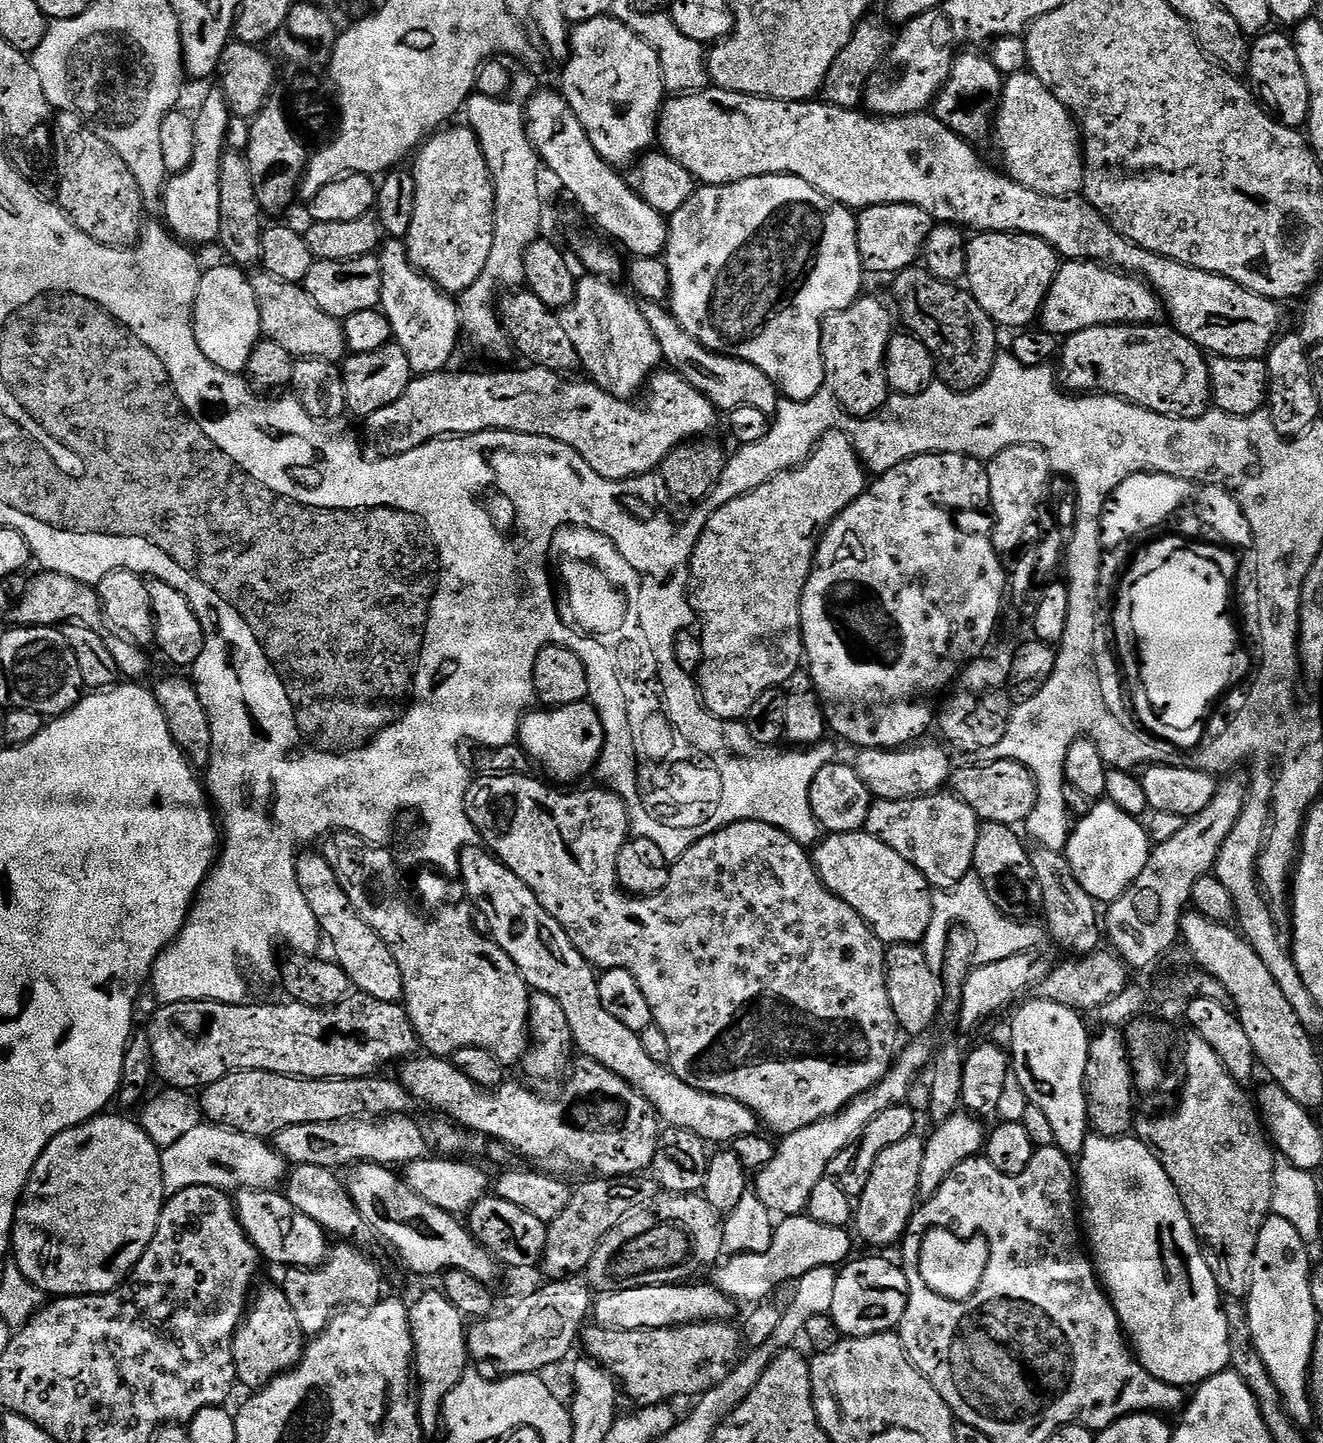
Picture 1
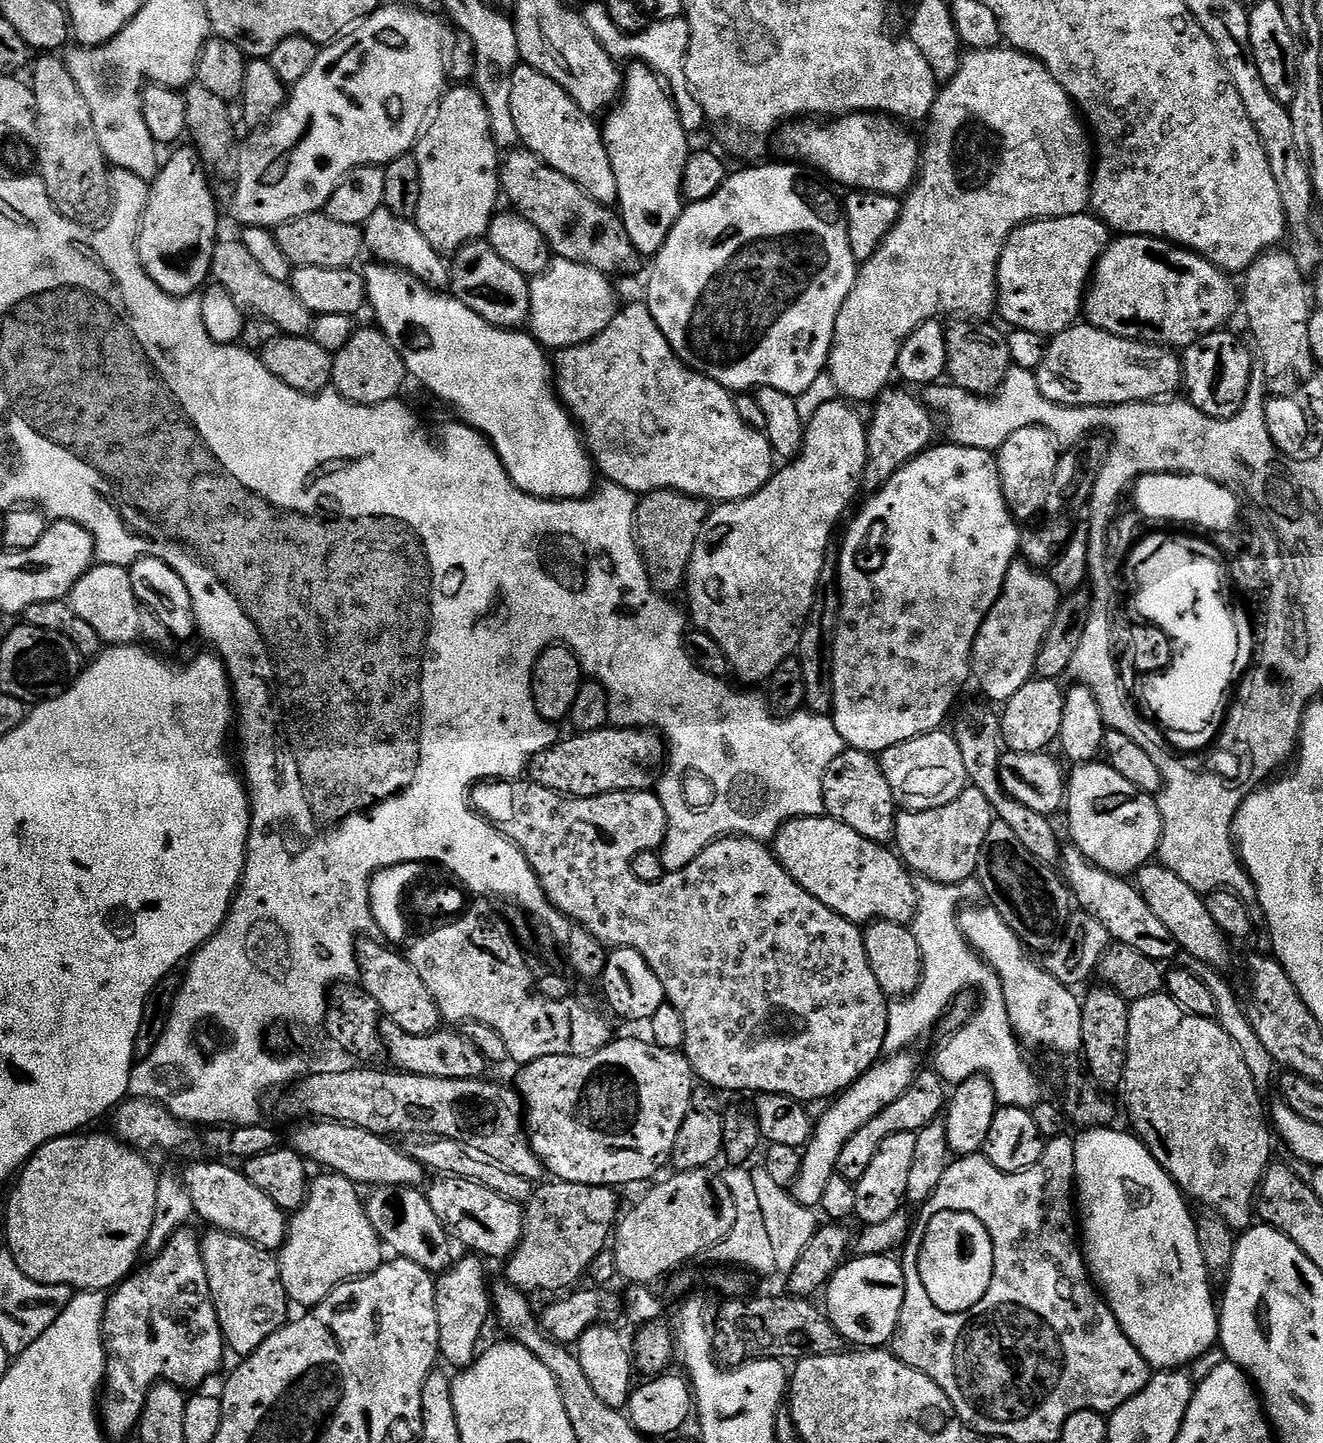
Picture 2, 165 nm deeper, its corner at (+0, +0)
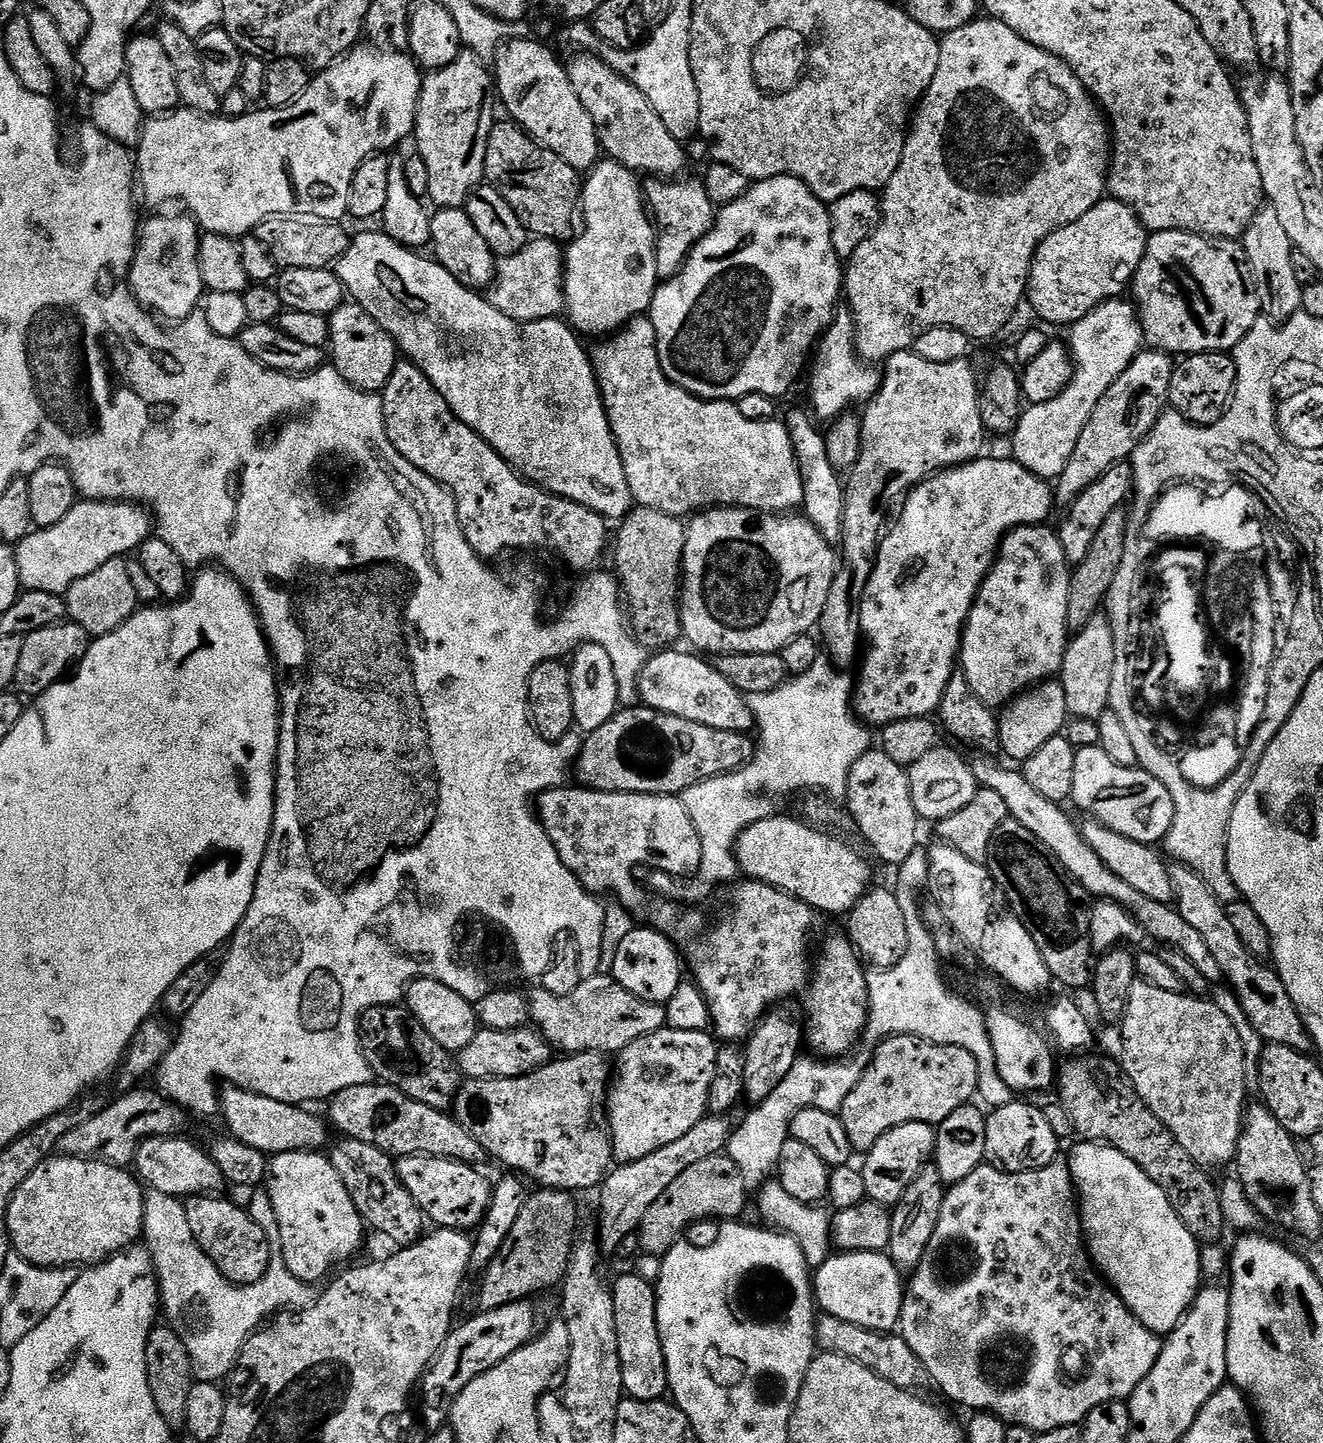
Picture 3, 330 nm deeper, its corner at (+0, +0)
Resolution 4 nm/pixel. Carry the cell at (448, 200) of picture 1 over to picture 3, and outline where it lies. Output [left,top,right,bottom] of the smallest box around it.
[415,54,490,209]

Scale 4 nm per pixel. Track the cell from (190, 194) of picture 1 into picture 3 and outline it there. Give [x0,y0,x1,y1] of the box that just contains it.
[126,216,202,322]

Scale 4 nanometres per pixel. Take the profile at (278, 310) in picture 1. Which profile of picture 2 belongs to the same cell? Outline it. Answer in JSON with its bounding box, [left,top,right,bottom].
[211,239,314,336]

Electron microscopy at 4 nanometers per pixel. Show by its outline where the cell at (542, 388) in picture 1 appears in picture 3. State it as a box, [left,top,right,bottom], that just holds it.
[590,315,802,518]

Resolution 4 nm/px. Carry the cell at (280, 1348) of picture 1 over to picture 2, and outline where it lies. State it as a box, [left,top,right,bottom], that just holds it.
[200,1230,290,1358]

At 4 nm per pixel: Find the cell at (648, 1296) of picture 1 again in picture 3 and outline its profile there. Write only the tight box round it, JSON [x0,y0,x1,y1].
[418,1300,536,1419]

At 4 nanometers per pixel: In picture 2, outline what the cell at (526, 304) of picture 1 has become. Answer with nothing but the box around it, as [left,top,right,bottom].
[449,240,531,329]

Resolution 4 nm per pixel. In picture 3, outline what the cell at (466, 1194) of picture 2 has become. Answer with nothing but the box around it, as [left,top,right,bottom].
[395,1156,493,1230]

